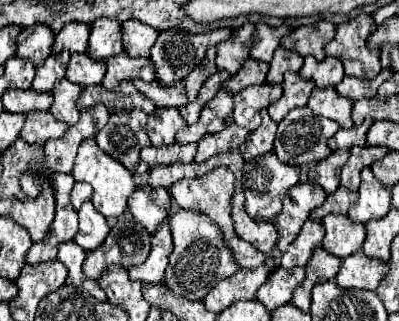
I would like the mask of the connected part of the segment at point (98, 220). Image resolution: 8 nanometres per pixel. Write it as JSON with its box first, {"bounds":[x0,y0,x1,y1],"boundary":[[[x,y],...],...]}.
{"bounds":[74,201,110,253],"boundary":[[[86,201],[80,207],[78,217],[80,217],[80,231],[74,237],[74,243],[78,243],[82,249],[86,249],[90,253],[104,243],[106,235],[110,233],[110,227],[108,227],[106,219],[92,207],[90,201]]]}

